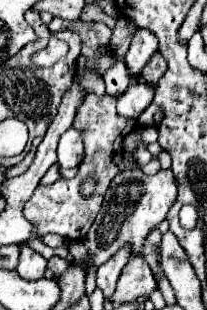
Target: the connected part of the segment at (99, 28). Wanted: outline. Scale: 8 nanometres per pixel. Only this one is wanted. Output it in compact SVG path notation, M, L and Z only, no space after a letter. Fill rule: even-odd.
M53 17L53 21L49 23L51 31L75 31L79 33L81 41L83 41L83 49L81 53L87 57L97 57L97 53L101 51L101 47L105 47L105 43L109 43L109 35L111 29L105 23L85 23L85 21L67 21L67 19L57 19Z

